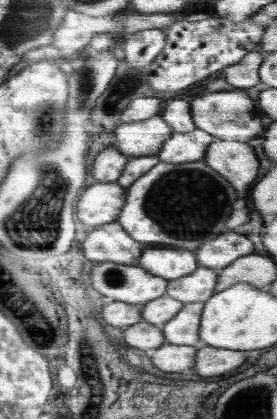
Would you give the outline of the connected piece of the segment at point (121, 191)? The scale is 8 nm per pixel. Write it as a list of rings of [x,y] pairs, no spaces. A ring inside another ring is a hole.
[[[90,181],[78,195],[76,217],[87,231],[114,222],[124,207],[127,188],[116,182]]]

